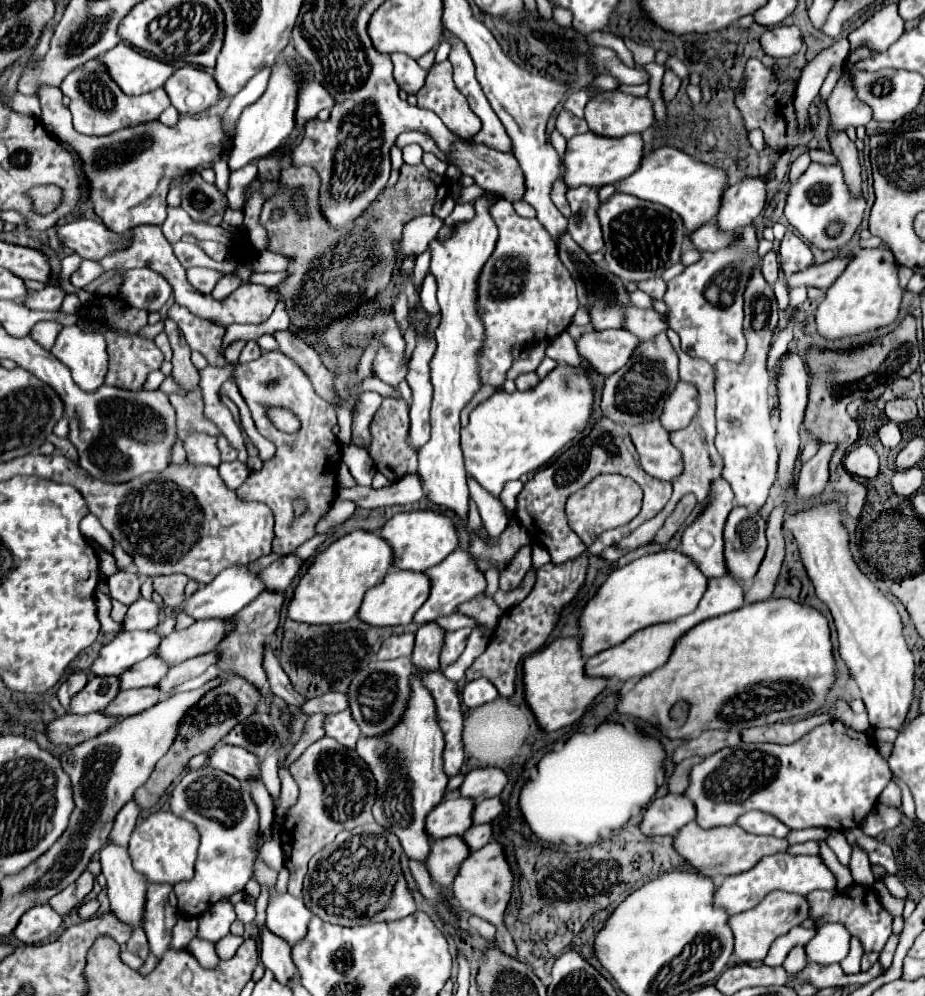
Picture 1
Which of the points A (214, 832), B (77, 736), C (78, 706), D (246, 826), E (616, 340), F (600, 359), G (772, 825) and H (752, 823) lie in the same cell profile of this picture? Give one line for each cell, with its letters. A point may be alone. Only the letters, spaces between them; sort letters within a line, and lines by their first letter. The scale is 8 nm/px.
A D
B
C
E F
G H

